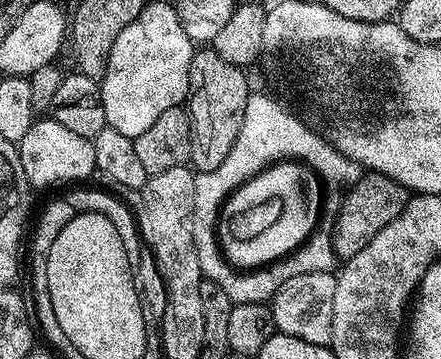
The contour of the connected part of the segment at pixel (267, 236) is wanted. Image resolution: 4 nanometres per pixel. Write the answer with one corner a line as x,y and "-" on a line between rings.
286,160
282,163
269,164
256,178
250,179
237,188
220,209
216,230
224,258
236,269
256,269
289,255
309,238
321,207
321,182
304,163

